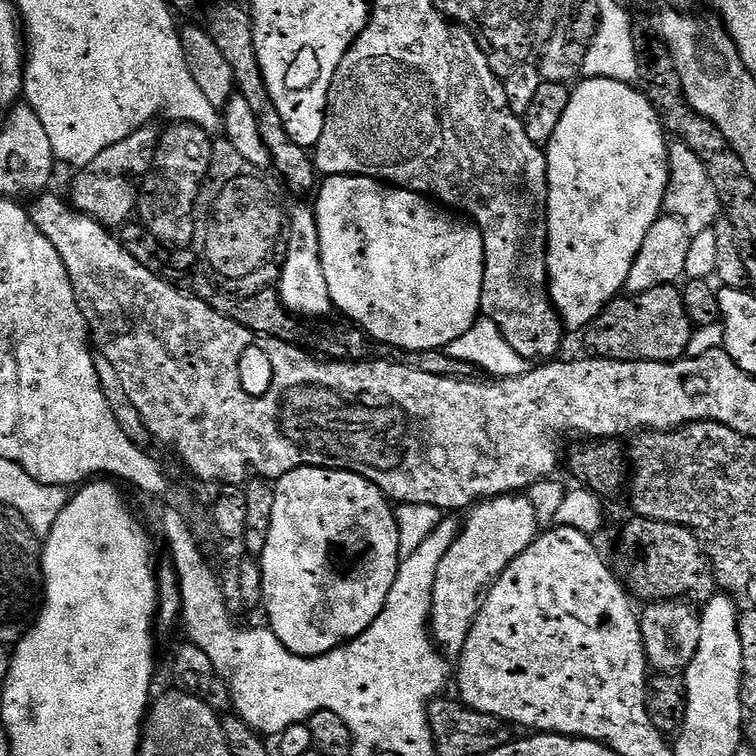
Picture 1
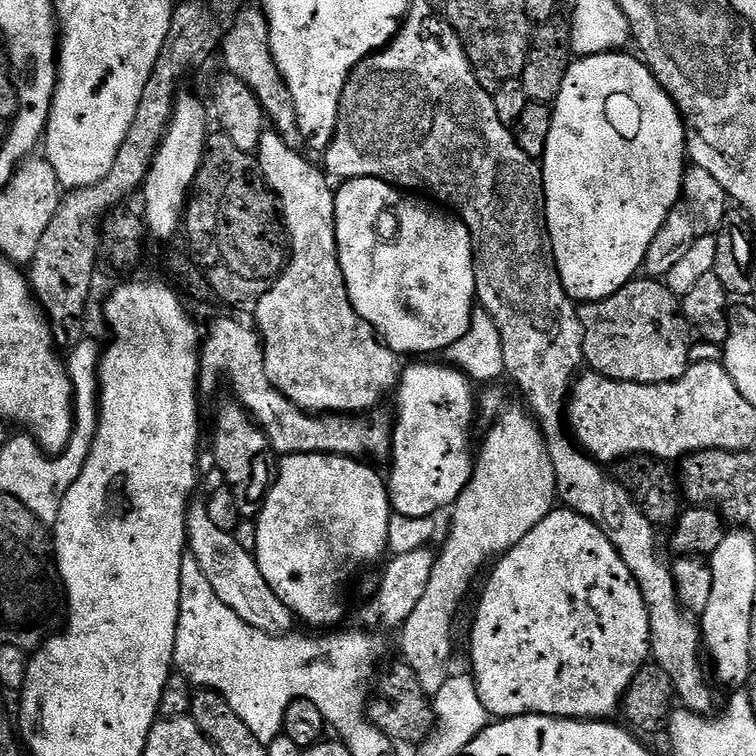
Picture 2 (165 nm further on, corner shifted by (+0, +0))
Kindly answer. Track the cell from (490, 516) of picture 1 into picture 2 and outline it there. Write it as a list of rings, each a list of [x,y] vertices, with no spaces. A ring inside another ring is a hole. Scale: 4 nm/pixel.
[[[523,407],[507,408],[495,417],[496,425],[489,430],[488,437],[484,440],[484,449],[481,452],[479,449],[470,482],[450,509],[452,525],[448,528],[448,541],[445,542],[444,549],[439,549],[436,565],[430,574],[430,582],[426,582],[426,594],[422,594],[418,606],[414,606],[410,618],[406,618],[398,632],[400,652],[404,655],[401,656],[403,663],[408,664],[410,670],[414,670],[422,690],[429,698],[435,697],[436,692],[442,690],[450,675],[448,663],[452,660],[452,623],[455,622],[456,611],[459,610],[460,603],[467,598],[476,575],[509,552],[515,544],[522,542],[522,538],[526,538],[526,534],[530,534],[530,530],[534,530],[534,526],[538,526],[542,518],[554,511],[554,505],[558,500],[554,462],[550,462],[544,434],[540,431],[535,415]]]

